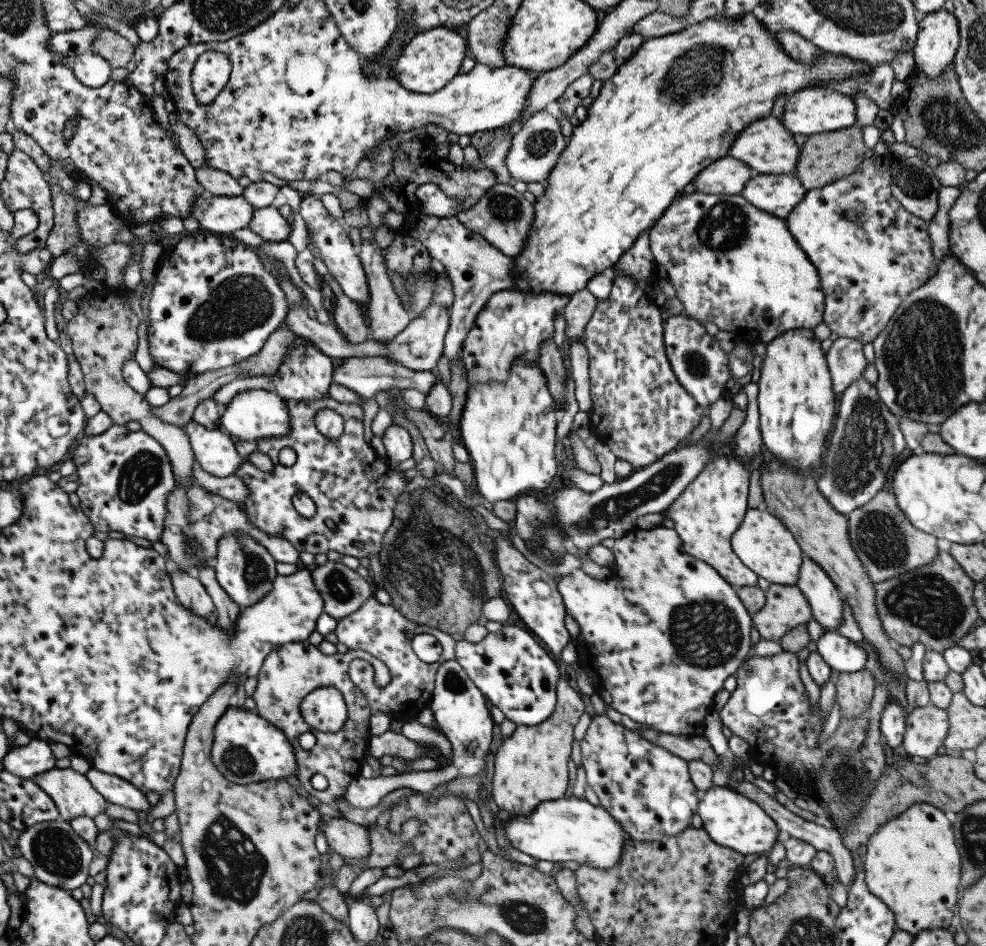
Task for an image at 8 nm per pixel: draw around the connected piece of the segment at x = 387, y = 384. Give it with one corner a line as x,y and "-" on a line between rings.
385,357
345,358
332,372
332,383
341,384
362,398
372,398
377,391
387,391
388,388
415,389
425,394
435,379
439,379
435,370
414,371

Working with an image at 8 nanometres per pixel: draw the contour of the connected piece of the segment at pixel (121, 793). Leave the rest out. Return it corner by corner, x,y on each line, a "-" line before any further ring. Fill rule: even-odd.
89,768
84,777
109,804
117,804
134,811
144,810
146,813
152,807
147,803
145,794
118,776

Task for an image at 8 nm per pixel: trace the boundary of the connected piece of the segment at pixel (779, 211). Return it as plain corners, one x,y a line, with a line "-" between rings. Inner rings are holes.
794,173
761,174
747,182
741,196
755,208
775,214
777,218
785,218
805,193

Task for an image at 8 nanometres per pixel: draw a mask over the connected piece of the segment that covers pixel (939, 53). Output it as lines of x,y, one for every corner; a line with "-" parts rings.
944,9
917,18
912,56
914,68
927,78
942,74
954,59
959,33
956,18

